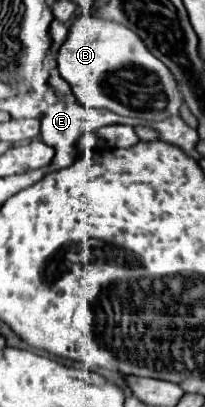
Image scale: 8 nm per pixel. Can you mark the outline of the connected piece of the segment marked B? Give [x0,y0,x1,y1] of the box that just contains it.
[57,17,183,123]

